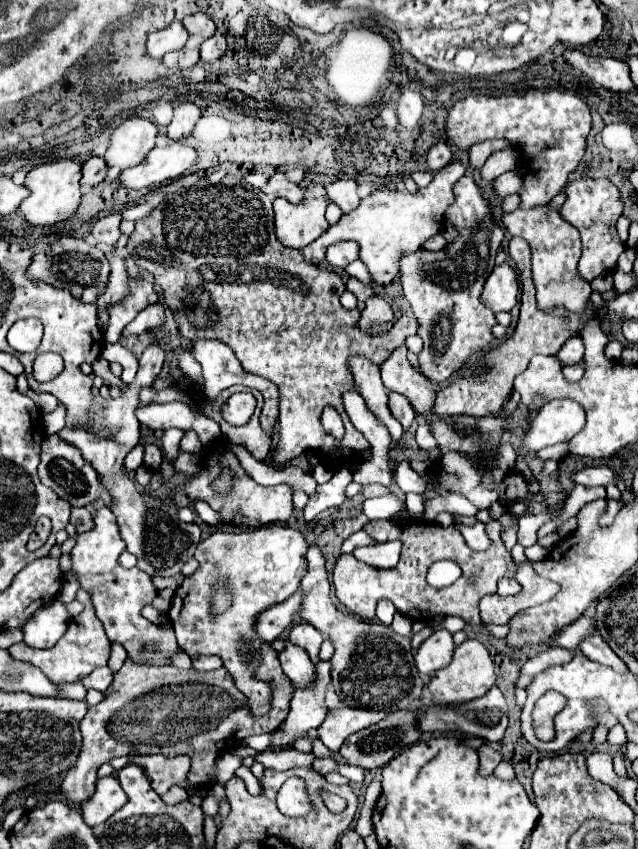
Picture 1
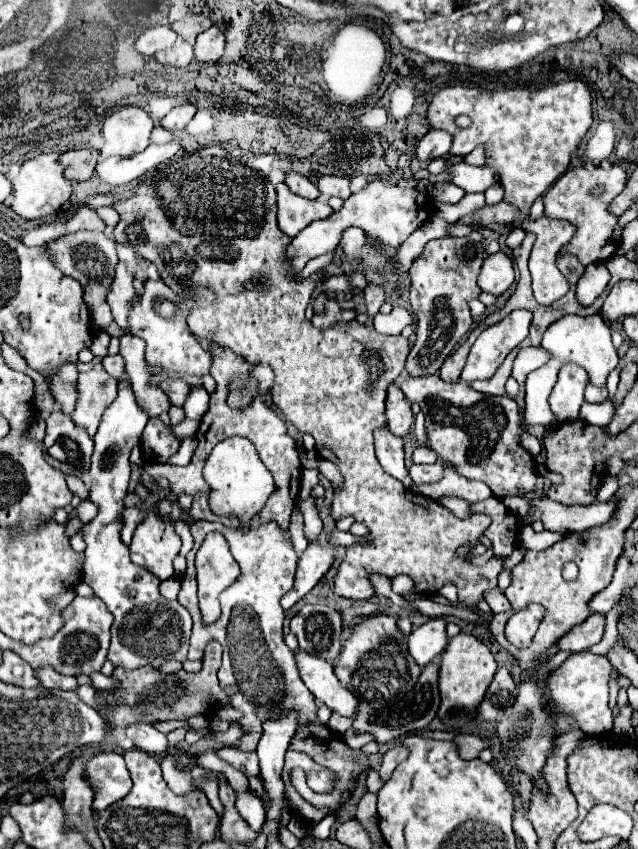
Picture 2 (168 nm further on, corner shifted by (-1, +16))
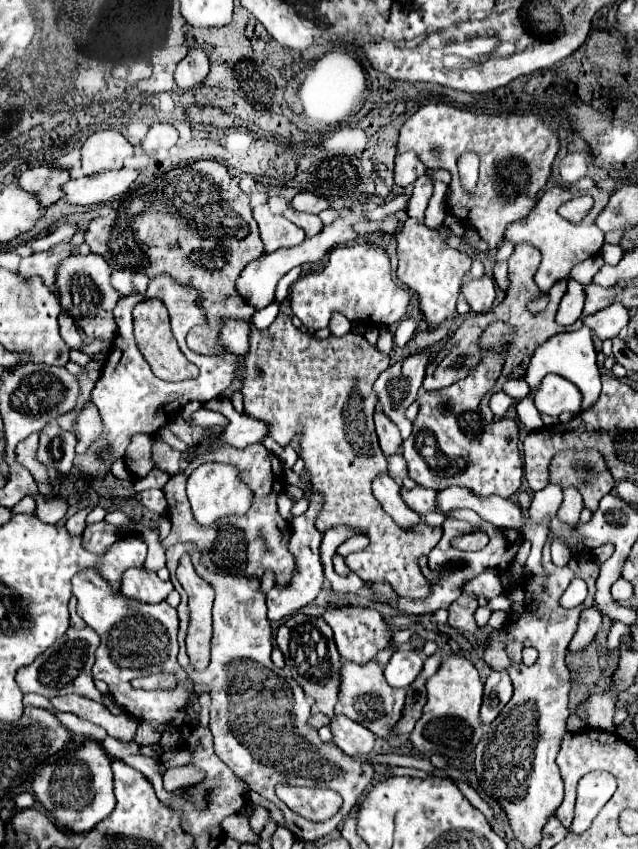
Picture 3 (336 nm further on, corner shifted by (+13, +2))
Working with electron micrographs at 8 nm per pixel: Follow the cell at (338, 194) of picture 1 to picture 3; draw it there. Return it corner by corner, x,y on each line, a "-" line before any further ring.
301,192
291,200
293,210
297,212
309,212
309,214
319,214
321,210
325,210
329,206
329,202
321,196
315,196
311,192

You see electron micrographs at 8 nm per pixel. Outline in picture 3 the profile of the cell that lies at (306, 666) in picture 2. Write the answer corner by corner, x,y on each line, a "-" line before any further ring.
335,716
335,720
331,722
331,732
333,732
333,742
349,756
369,754
375,748
377,736
365,726
345,716

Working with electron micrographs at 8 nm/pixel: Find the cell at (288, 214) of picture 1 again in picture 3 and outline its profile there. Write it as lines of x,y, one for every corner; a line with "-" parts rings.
267,204
253,208
253,218
257,220
265,252
275,252
277,248
291,248
305,240
305,232
299,226
283,216
271,214

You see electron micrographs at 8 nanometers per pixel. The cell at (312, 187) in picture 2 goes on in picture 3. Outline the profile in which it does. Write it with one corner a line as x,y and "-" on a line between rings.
287,208
285,218
287,218
287,220
291,220
293,224
297,224
299,228
303,228
303,230
305,230
305,234
307,234
307,238
311,238
311,236
319,234
319,232
321,232
321,228
323,228
323,222
321,222
321,218
319,218
319,216
305,214
305,212
293,212
293,208

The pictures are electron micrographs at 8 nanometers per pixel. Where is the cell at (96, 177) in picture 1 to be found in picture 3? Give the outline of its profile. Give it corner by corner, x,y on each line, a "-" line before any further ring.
39,166
39,168
31,168
25,170
19,178
17,184
37,196
41,208
49,208
51,204
55,204
61,196
61,184
65,184
69,180
69,172
63,168
47,168
47,166

